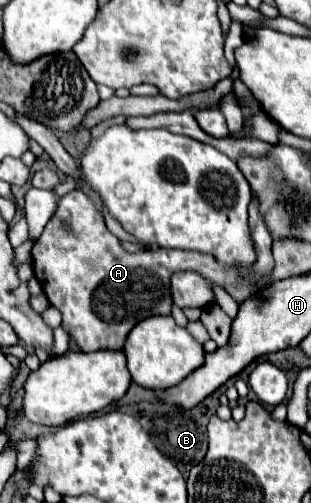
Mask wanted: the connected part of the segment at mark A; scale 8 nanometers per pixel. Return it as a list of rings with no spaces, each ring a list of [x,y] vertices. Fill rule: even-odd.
[[[75,189],[75,191],[61,197],[55,215],[45,225],[41,237],[33,245],[33,269],[35,269],[35,277],[41,283],[43,293],[47,295],[49,303],[63,313],[61,325],[77,341],[81,351],[123,349],[123,343],[125,343],[129,331],[139,321],[143,321],[147,317],[153,317],[153,315],[169,315],[171,313],[173,299],[171,299],[169,279],[177,271],[191,269],[191,271],[197,271],[197,273],[205,275],[211,283],[221,285],[237,303],[243,303],[249,297],[257,297],[257,293],[261,293],[263,289],[269,289],[273,285],[273,279],[271,279],[269,273],[273,271],[273,265],[275,265],[273,255],[271,255],[273,239],[269,237],[269,231],[265,229],[265,223],[261,221],[261,215],[257,213],[257,199],[255,197],[251,199],[251,205],[249,205],[249,231],[251,231],[253,249],[257,253],[257,259],[251,267],[245,267],[245,269],[225,267],[225,265],[217,263],[217,259],[213,255],[197,253],[197,251],[181,251],[181,249],[151,251],[151,249],[147,249],[147,251],[139,251],[139,253],[129,253],[121,247],[121,241],[113,233],[109,233],[109,229],[105,227],[103,215],[99,213],[97,205],[89,199],[89,195]],[[249,273],[257,275],[257,281],[251,281],[247,277]]]

